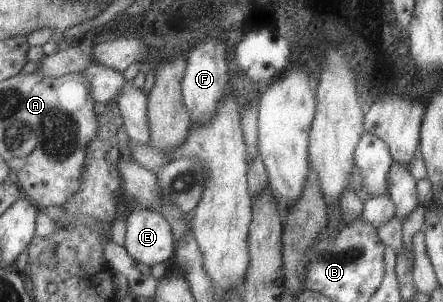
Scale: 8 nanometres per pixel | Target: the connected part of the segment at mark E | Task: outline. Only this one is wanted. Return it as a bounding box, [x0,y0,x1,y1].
[122,210,175,267]

